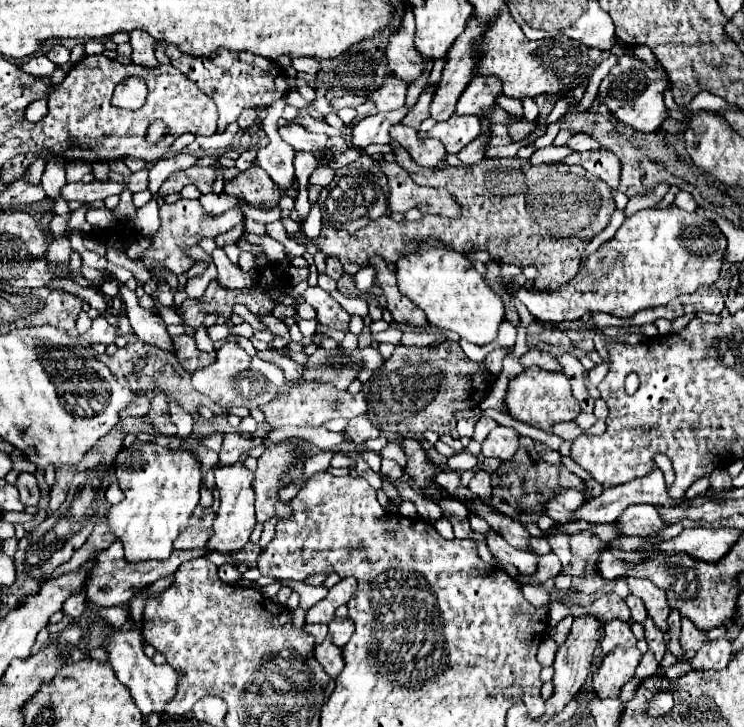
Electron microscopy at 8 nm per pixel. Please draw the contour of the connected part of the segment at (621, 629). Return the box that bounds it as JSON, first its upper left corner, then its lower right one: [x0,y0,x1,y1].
[602,619,636,653]

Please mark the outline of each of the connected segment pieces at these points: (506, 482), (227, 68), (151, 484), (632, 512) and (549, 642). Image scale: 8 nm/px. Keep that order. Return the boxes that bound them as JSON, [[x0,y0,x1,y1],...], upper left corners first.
[[492,437,584,523],[166,45,288,133],[108,439,202,563],[618,505,668,535],[538,637,558,667]]

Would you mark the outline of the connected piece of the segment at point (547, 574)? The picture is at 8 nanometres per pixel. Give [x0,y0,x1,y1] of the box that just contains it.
[516,553,562,585]

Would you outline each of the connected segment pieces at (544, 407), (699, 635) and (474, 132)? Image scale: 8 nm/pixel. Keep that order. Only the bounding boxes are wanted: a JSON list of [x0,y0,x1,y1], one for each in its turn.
[[506,365,580,431],[680,619,726,651],[428,113,482,153]]

